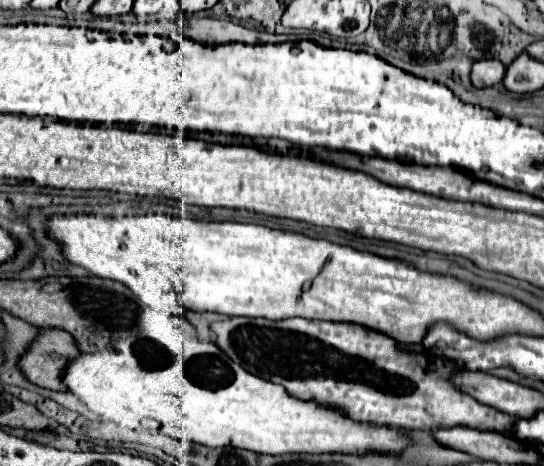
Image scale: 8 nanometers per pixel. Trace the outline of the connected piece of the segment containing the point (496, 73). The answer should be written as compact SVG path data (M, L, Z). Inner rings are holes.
M477 60L471 66L471 84L475 88L495 86L503 80L505 66L499 60Z

